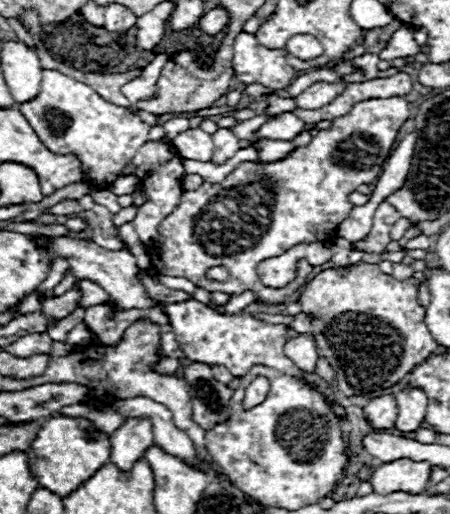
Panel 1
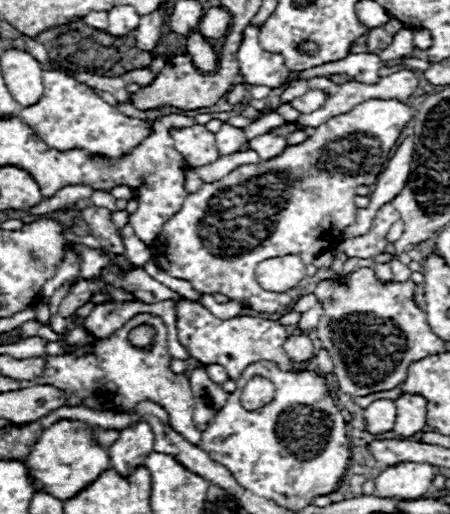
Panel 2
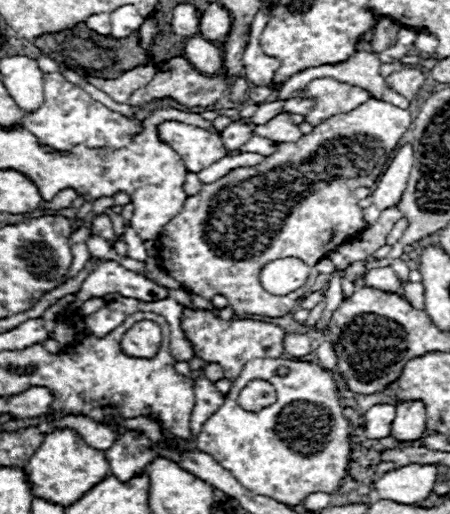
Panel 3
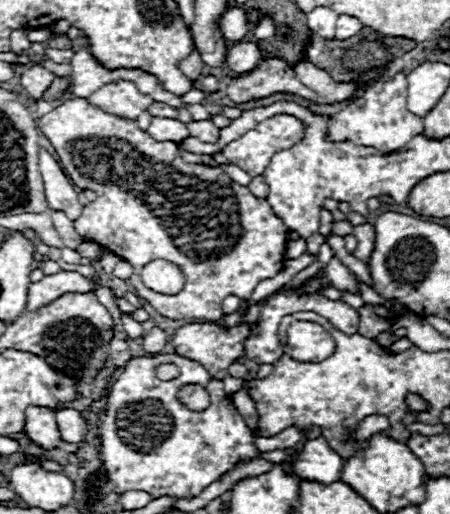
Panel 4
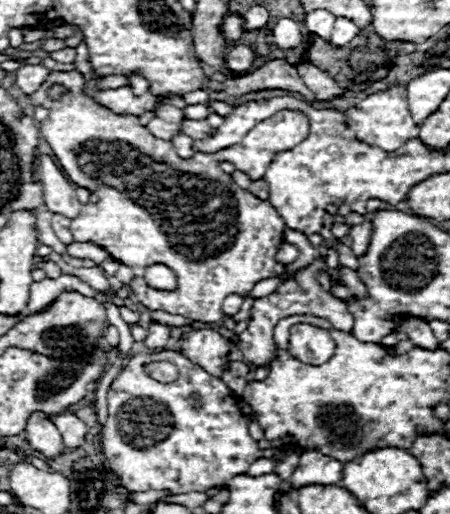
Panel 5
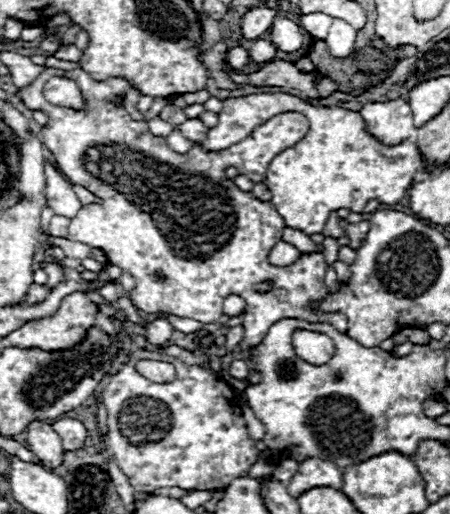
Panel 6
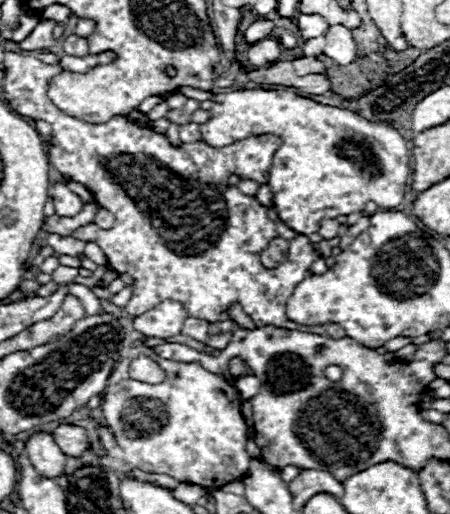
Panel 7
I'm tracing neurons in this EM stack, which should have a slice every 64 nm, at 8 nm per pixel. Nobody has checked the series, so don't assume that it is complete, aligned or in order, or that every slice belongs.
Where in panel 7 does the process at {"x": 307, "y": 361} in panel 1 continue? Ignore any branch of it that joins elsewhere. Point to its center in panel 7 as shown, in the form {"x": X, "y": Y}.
{"x": 167, "y": 320}

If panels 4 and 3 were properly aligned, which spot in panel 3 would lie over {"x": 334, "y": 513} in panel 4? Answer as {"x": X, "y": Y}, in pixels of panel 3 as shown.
{"x": 115, "y": 513}

